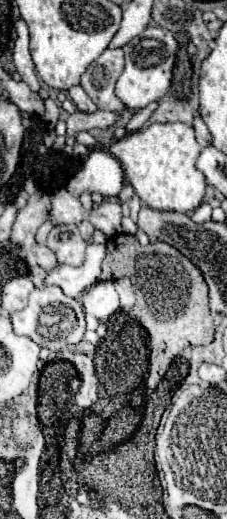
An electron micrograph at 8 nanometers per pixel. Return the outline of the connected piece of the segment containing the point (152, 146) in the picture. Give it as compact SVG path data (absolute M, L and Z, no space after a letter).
M182 122L152 124L144 130L130 132L110 144L110 154L116 156L126 172L126 180L134 186L144 204L156 210L192 212L202 204L206 192L206 178L196 168L200 144L194 138L194 128Z

